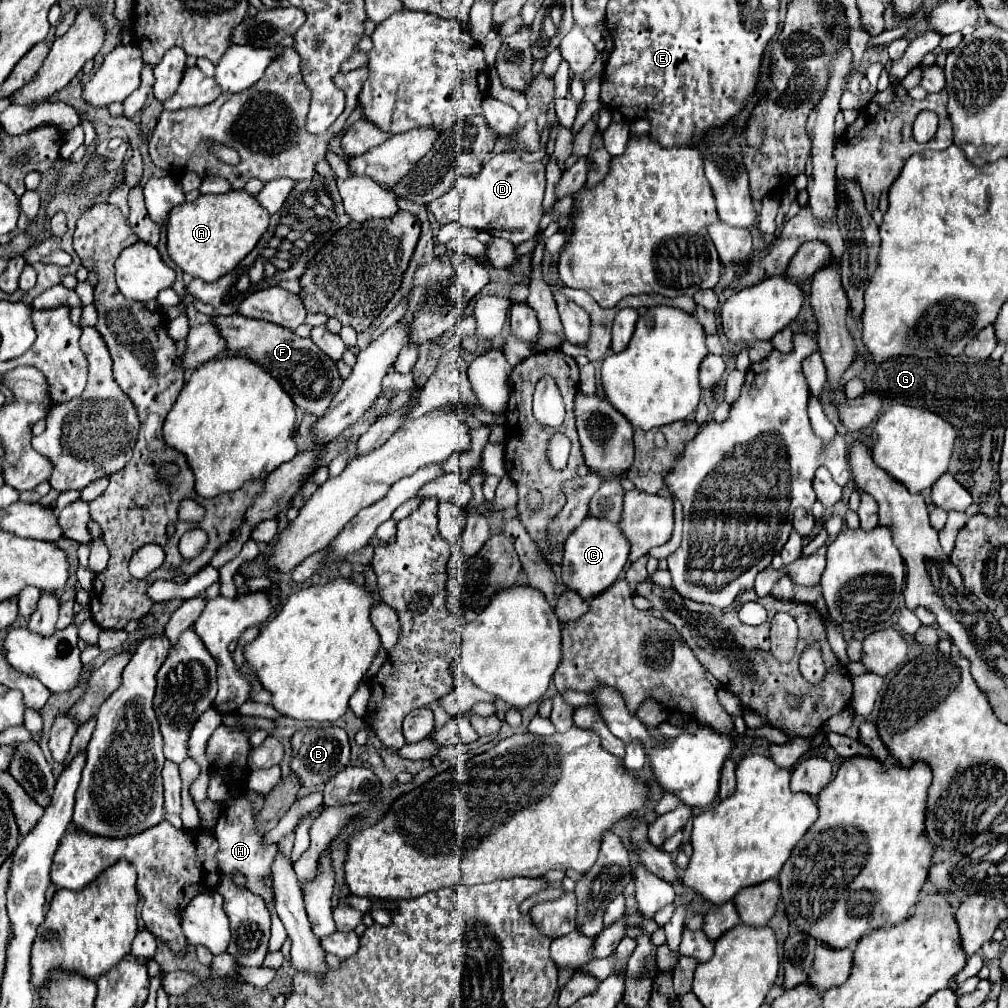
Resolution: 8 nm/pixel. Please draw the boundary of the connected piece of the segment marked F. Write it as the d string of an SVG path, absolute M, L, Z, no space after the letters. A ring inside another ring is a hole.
M239 314L215 316L211 320L227 342L227 356L245 356L253 362L257 360L257 364L265 368L283 386L283 390L291 396L297 408L315 416L323 416L323 412L329 408L329 402L335 396L335 390L341 388L341 380L335 362L323 356L323 352L315 348L311 338L299 338L295 332L279 328L277 324L271 324L267 320L245 318Z

